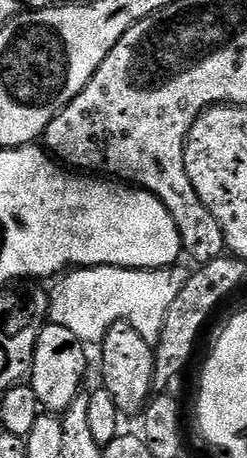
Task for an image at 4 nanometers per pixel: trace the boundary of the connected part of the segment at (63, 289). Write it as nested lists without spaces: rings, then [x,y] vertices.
[[[182,265],[172,267],[155,267],[153,269],[139,269],[136,267],[79,267],[65,272],[49,288],[50,314],[49,322],[64,325],[64,329],[76,333],[76,337],[87,345],[101,344],[102,339],[117,323],[127,323],[152,345],[157,344],[160,333],[164,329],[164,317],[168,317],[168,309],[172,309],[172,301],[180,294],[186,284],[187,268]]]

